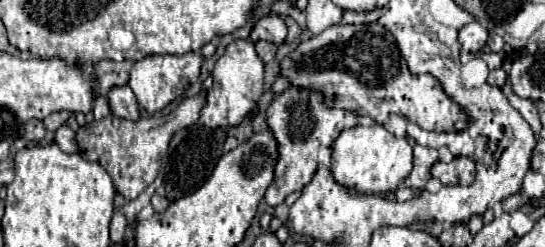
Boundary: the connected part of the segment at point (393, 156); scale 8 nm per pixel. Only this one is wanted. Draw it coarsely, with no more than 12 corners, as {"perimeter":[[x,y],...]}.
{"perimeter":[[381,124],[343,130],[331,174],[361,194],[395,192],[413,150]]}

